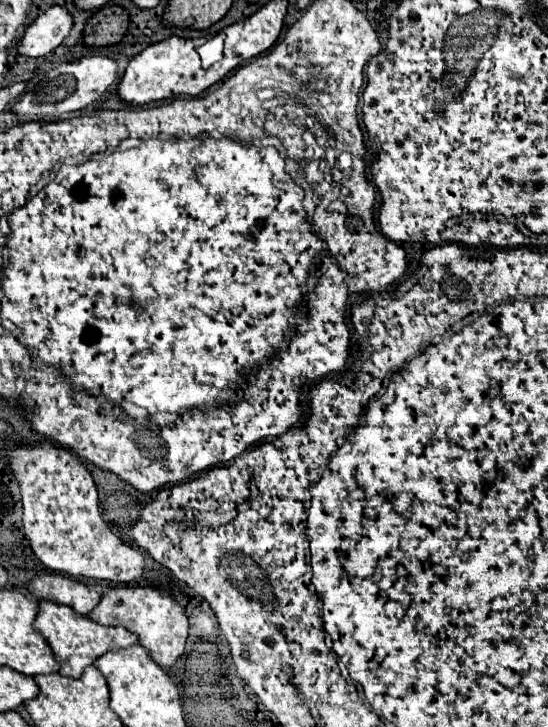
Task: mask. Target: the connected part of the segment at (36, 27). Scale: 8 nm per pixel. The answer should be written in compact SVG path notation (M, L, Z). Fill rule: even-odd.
M54 5L44 11L24 33L18 43L18 53L26 57L44 57L52 53L72 31L74 19L64 5Z

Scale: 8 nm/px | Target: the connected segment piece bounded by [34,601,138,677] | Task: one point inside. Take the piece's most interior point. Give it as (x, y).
(76, 641)

